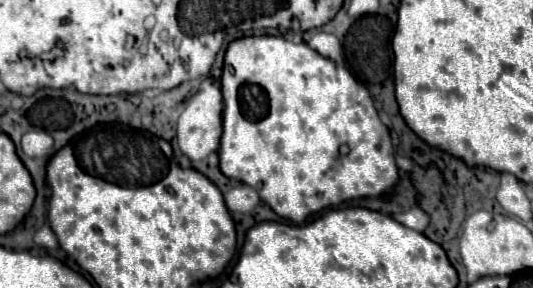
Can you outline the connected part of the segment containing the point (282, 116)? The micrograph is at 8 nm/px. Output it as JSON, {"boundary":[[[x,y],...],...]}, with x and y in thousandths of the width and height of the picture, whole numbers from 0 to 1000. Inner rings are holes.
{"boundary":[[[490,122],[490,128],[452,128],[430,149],[422,177],[422,219],[418,219],[418,260],[415,260],[415,323],[418,323],[418,469],[411,497],[411,552],[415,552],[415,594],[418,608],[445,622],[475,656],[486,649],[486,684],[531,760],[542,760],[550,774],[568,774],[580,747],[632,712],[651,691],[674,691],[674,684],[711,684],[719,677],[730,649],[737,649],[749,622],[745,608],[745,573],[737,545],[737,503],[730,476],[730,448],[715,427],[715,476],[711,476],[711,399],[704,378],[704,358],[696,365],[696,330],[692,316],[662,274],[662,260],[632,226],[629,212],[598,191],[572,149],[546,149],[531,128],[512,128],[512,122]]]}

